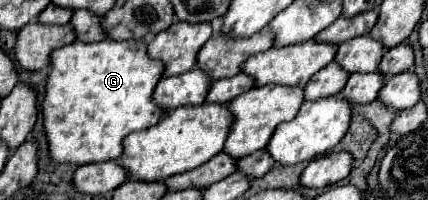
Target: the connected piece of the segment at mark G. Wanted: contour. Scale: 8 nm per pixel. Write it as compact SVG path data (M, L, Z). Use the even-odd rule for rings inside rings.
M104 38L94 44L72 42L50 54L50 72L42 100L48 154L56 164L92 164L116 160L122 140L130 132L158 124L162 112L152 102L162 64L146 56L142 40L116 42Z

